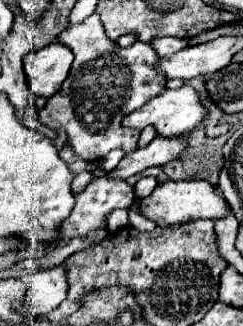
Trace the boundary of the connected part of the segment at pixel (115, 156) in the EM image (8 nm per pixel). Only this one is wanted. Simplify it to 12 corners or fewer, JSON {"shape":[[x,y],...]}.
{"shape":[[120,148],[110,151],[100,162],[105,171],[114,169],[124,157]]}

